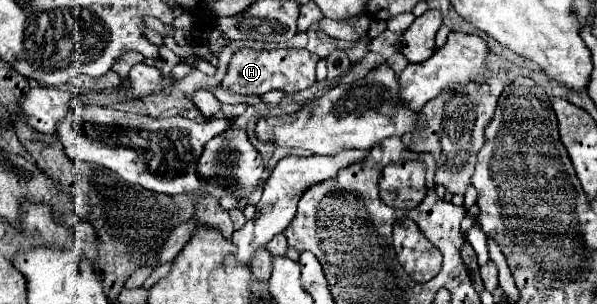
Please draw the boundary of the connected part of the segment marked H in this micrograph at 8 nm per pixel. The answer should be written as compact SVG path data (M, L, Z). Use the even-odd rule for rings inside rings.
M237 49L231 57L227 73L221 81L221 89L229 93L245 93L245 95L263 95L271 89L283 89L289 93L303 91L311 87L315 79L315 65L319 57L309 53L307 49Z

